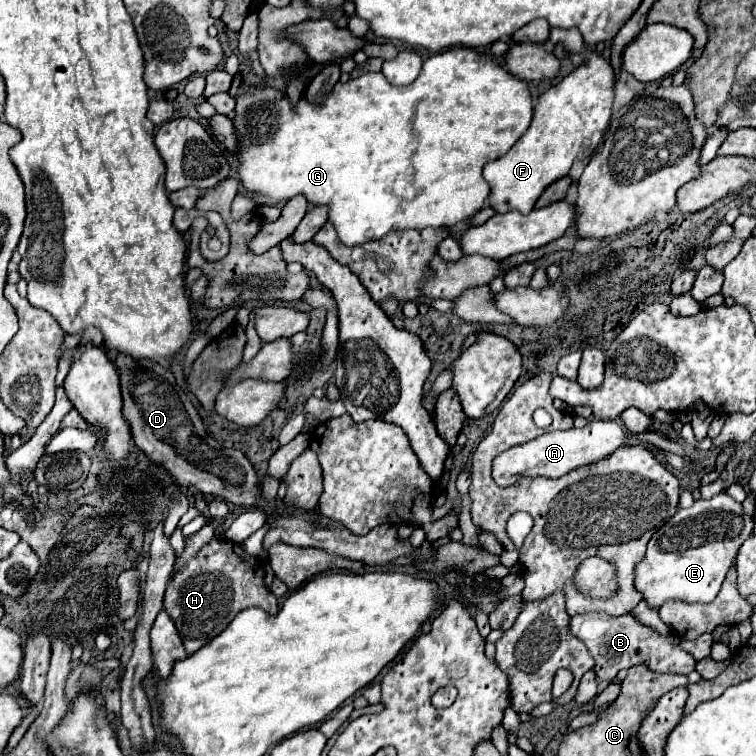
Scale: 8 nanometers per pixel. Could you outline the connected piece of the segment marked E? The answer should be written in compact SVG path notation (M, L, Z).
M725 493L709 501L699 499L689 509L679 509L647 543L643 561L635 565L635 589L653 609L667 601L709 603L719 593L727 569L735 563L735 555L751 529L753 517L749 517L747 531L747 515L741 503Z

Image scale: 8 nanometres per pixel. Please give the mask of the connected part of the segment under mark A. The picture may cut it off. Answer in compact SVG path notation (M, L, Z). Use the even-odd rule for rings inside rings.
M593 419L589 421L585 427L577 429L569 429L569 431L551 431L551 433L543 433L541 437L525 443L525 445L517 445L511 447L509 451L501 453L499 457L495 457L493 461L493 479L497 485L507 487L511 483L515 483L519 477L529 475L529 477L561 477L577 467L583 465L591 465L595 461L607 459L609 453L615 453L619 447L625 445L627 441L627 431L623 429L619 419L613 421L603 421L603 419Z

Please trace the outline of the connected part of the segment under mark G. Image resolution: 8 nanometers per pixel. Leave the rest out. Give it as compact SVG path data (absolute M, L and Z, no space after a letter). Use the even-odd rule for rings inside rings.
M455 47L455 49L447 49L443 53L431 55L423 63L421 75L407 87L389 85L381 73L365 73L357 79L349 79L347 83L337 83L323 105L313 105L313 103L301 99L299 105L295 109L291 109L287 95L283 91L275 89L275 87L267 87L267 89L257 87L255 95L243 95L243 89L245 87L241 87L239 95L237 95L237 107L235 107L237 119L233 123L235 123L235 129L237 129L237 137L239 137L239 153L237 153L239 163L241 163L239 175L241 175L245 189L273 197L275 205L285 203L295 193L303 193L307 197L307 201L313 203L313 205L329 205L329 221L335 225L339 239L349 247L363 245L363 243L369 243L369 241L377 241L377 239L381 239L383 235L387 235L389 231L395 231L395 229L420 230L427 227L451 227L451 225L455 225L463 219L471 219L479 209L483 209L483 205L487 203L489 191L491 191L487 181L481 175L485 163L503 157L511 149L511 145L527 131L531 117L533 117L531 93L529 93L527 83L511 77L501 65L495 65L491 59L489 61L483 59L479 53L475 53L473 49L467 49L467 47ZM409 141L411 141L411 145L407 145L407 147L411 151L411 155L409 155L411 173L407 177L403 177L403 159L399 159L399 155L403 153L405 143L409 143Z

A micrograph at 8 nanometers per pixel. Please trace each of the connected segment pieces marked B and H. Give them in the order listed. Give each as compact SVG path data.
M585 613L573 615L569 621L571 633L581 639L591 655L595 657L595 673L603 681L613 681L621 669L629 669L633 665L645 663L649 669L659 673L675 673L675 675L689 675L695 669L695 659L685 653L679 645L667 641L665 635L655 633L653 629L641 625L629 613L621 617L607 617L605 613Z
M215 537L171 579L165 591L163 607L171 615L187 653L199 651L215 639L233 617L247 607L261 607L265 613L277 613L277 599L265 587L265 567L259 557L247 555L239 543L221 543Z

